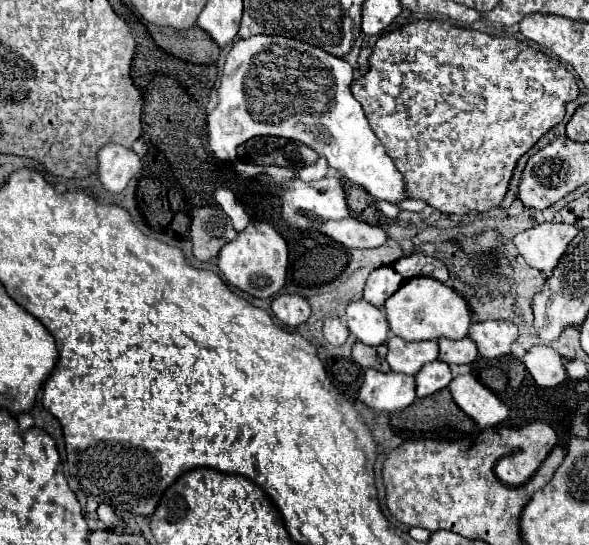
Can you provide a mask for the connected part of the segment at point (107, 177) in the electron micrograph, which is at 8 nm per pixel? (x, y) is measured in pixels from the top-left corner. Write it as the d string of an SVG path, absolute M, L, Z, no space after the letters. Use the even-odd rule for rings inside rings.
M106 144L100 148L98 162L98 178L110 192L122 192L144 166L144 160L134 150L120 144Z

